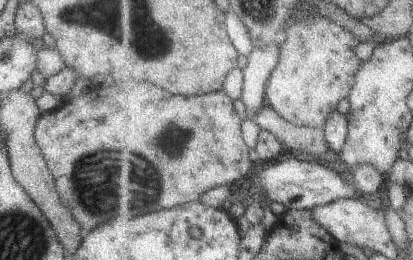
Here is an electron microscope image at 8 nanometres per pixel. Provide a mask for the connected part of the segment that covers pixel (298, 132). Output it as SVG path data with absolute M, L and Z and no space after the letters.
M268 103L252 121L257 123L262 131L273 133L285 148L291 149L291 152L305 151L314 157L321 158L328 149L331 149L323 127L299 126L290 123Z

